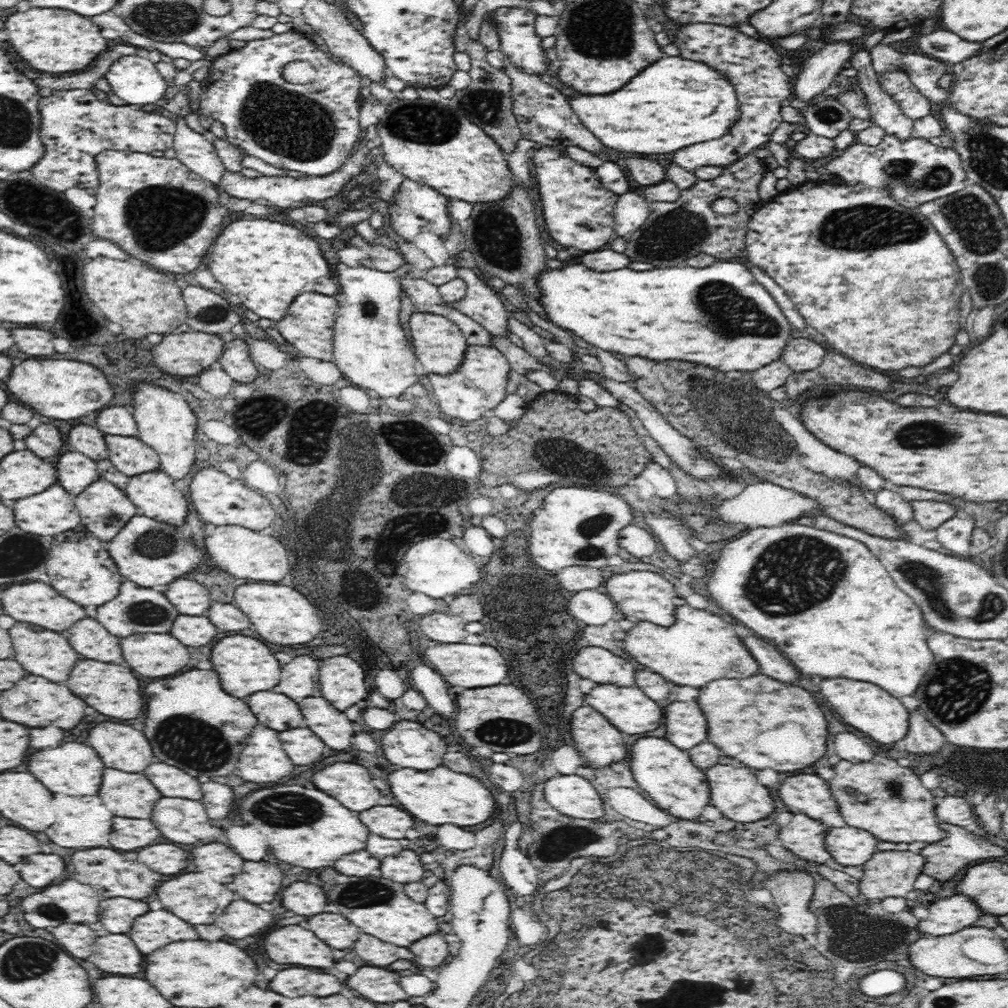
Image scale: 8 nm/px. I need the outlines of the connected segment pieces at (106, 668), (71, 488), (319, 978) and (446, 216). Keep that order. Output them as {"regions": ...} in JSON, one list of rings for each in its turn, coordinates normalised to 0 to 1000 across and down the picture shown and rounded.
{"regions":[[[[79,655],[71,663],[67,681],[87,700],[91,700],[93,704],[97,704],[99,708],[109,710],[109,712],[129,714],[129,712],[135,712],[143,702],[137,673],[133,673],[133,669],[127,663],[121,663],[115,659],[103,659],[103,657],[95,657],[95,655]]],[[[65,448],[58,456],[58,478],[73,494],[85,486],[91,478],[97,478],[97,460],[79,448]]],[[[284,960],[274,966],[274,970],[268,974],[268,980],[286,990],[306,986],[321,990],[327,986],[335,986],[339,982],[339,976],[327,966],[317,966],[308,960]]],[[[401,179],[395,190],[391,192],[391,198],[385,202],[381,210],[387,212],[385,222],[389,224],[389,228],[395,234],[399,234],[403,240],[409,240],[419,230],[431,230],[433,234],[440,238],[446,232],[446,206],[444,204],[446,204],[446,196],[437,192],[429,185],[423,185],[411,179]]]]}

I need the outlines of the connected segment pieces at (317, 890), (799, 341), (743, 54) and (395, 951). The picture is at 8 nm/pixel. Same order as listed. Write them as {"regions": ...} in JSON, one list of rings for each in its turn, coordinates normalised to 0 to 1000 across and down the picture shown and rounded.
{"regions":[[[[292,875],[280,885],[280,897],[284,903],[290,903],[292,907],[317,907],[321,899],[325,897],[321,883],[315,877],[308,875]]],[[[784,335],[782,343],[778,343],[776,359],[784,363],[788,369],[800,369],[813,363],[823,349],[806,337],[800,335]]],[[[683,24],[677,26],[671,32],[669,42],[675,48],[675,56],[683,58],[687,62],[698,62],[712,69],[716,75],[722,77],[722,81],[728,85],[732,93],[732,117],[730,123],[726,125],[720,135],[714,139],[704,139],[696,141],[690,145],[683,145],[679,149],[673,149],[669,153],[669,161],[683,169],[688,171],[694,165],[724,165],[730,159],[738,157],[740,153],[746,153],[748,147],[758,147],[766,139],[766,131],[774,127],[776,123],[776,101],[786,97],[786,77],[782,77],[774,65],[776,56],[770,52],[768,46],[762,42],[750,40],[746,36],[740,36],[724,26],[714,26],[714,24]]],[[[359,927],[355,935],[351,937],[351,944],[367,958],[385,958],[393,952],[397,952],[397,938],[389,938],[385,935],[379,935],[367,927]]]]}

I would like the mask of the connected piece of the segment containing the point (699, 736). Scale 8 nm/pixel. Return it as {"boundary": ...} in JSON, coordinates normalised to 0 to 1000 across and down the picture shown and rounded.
{"boundary":[[[687,694],[683,698],[679,696],[663,696],[665,700],[661,702],[659,706],[659,718],[661,718],[661,734],[667,736],[669,740],[673,740],[675,744],[683,744],[683,742],[688,742],[690,738],[698,736],[700,734],[700,712],[698,708],[694,706],[692,698]]]}

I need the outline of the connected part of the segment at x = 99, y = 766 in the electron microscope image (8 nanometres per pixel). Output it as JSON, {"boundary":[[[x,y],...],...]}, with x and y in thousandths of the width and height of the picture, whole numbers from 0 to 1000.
{"boundary":[[[67,736],[52,744],[40,744],[30,750],[28,766],[32,766],[50,786],[67,788],[67,790],[95,790],[101,778],[103,758],[97,748],[79,736]]]}

